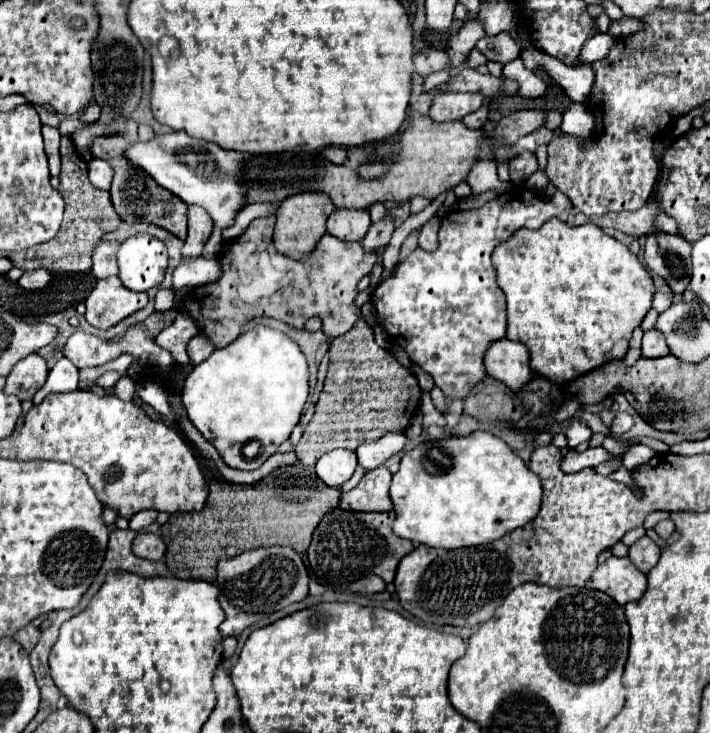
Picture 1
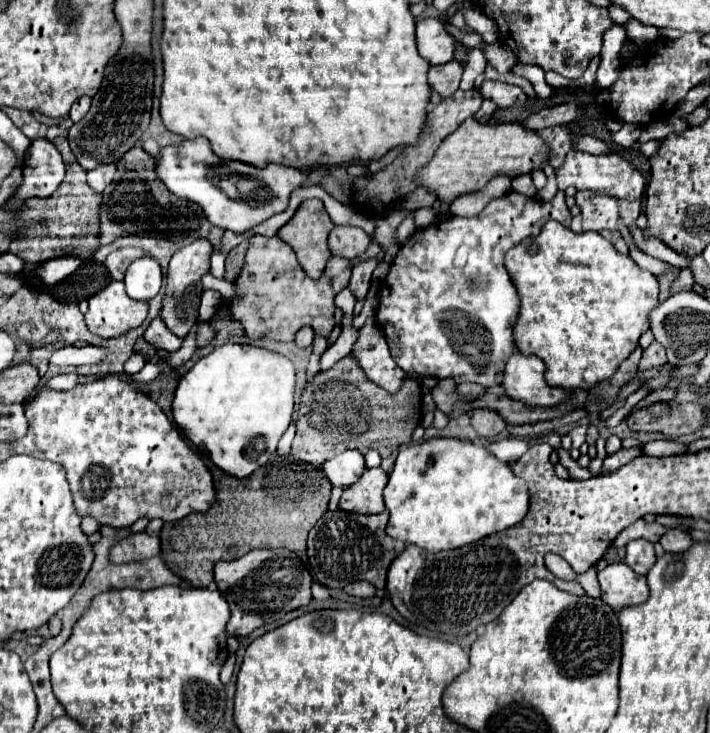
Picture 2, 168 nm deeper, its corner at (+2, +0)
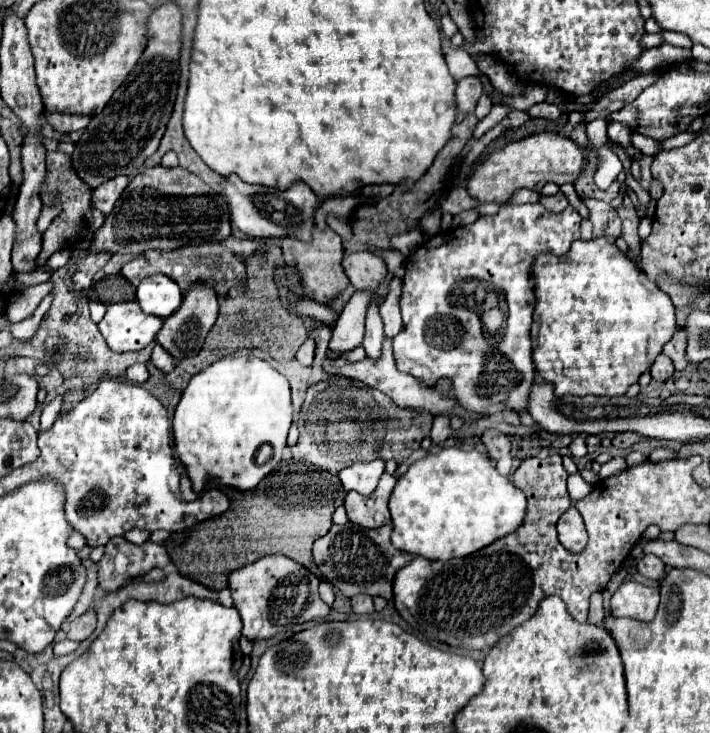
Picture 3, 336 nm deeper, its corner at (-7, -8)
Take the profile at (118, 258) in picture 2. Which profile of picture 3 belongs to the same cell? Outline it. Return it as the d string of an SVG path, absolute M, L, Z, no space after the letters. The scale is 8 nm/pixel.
M204 244L204 246L186 246L180 250L148 250L144 254L140 254L138 258L134 258L132 262L124 264L122 268L122 276L132 284L138 286L140 280L148 274L156 274L162 272L166 276L170 276L182 290L186 290L192 282L208 282L210 286L214 286L214 290L218 290L218 296L226 296L228 290L238 284L244 282L244 264L242 258L228 252L222 244Z

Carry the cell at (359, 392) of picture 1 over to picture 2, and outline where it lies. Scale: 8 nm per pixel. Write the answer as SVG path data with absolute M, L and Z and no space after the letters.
M345 356L333 368L319 372L307 382L301 394L297 434L291 454L317 468L343 450L367 452L377 446L381 458L387 458L401 448L401 440L403 444L411 442L411 434L421 424L421 418L421 386L417 382L407 380L397 394L387 394L383 388L367 380L353 356Z

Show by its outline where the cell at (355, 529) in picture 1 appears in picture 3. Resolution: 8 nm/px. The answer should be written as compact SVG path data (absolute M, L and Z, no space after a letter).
M352 522L344 526L334 524L328 534L320 536L314 542L314 562L320 568L322 576L348 598L364 592L370 596L382 596L386 600L392 600L394 576L412 560L412 554L396 550L390 542L390 534L390 524L374 530L356 526Z

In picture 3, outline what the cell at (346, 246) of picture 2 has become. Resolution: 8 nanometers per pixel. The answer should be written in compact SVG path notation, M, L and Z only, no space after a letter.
M372 252L346 254L342 266L350 282L356 286L356 290L372 290L372 296L376 296L378 284L388 274L382 258Z

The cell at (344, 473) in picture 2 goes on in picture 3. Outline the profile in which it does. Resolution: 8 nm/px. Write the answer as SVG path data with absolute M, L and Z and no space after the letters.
M384 460L356 462L340 472L340 482L346 492L356 490L358 494L372 494L380 476L384 474Z

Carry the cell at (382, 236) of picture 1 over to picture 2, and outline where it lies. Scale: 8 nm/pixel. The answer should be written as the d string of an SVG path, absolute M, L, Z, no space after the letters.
M367 260L367 262L361 262L359 266L353 268L353 276L351 276L351 282L349 282L349 290L353 292L353 296L357 300L363 300L367 296L369 282L371 282L371 272L375 270L375 266L377 266L375 260Z

